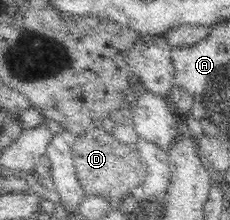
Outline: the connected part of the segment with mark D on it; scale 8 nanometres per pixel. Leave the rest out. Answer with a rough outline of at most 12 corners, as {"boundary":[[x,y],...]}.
{"boundary":[[103,127],[70,146],[88,197],[111,203],[141,187],[140,153]]}

